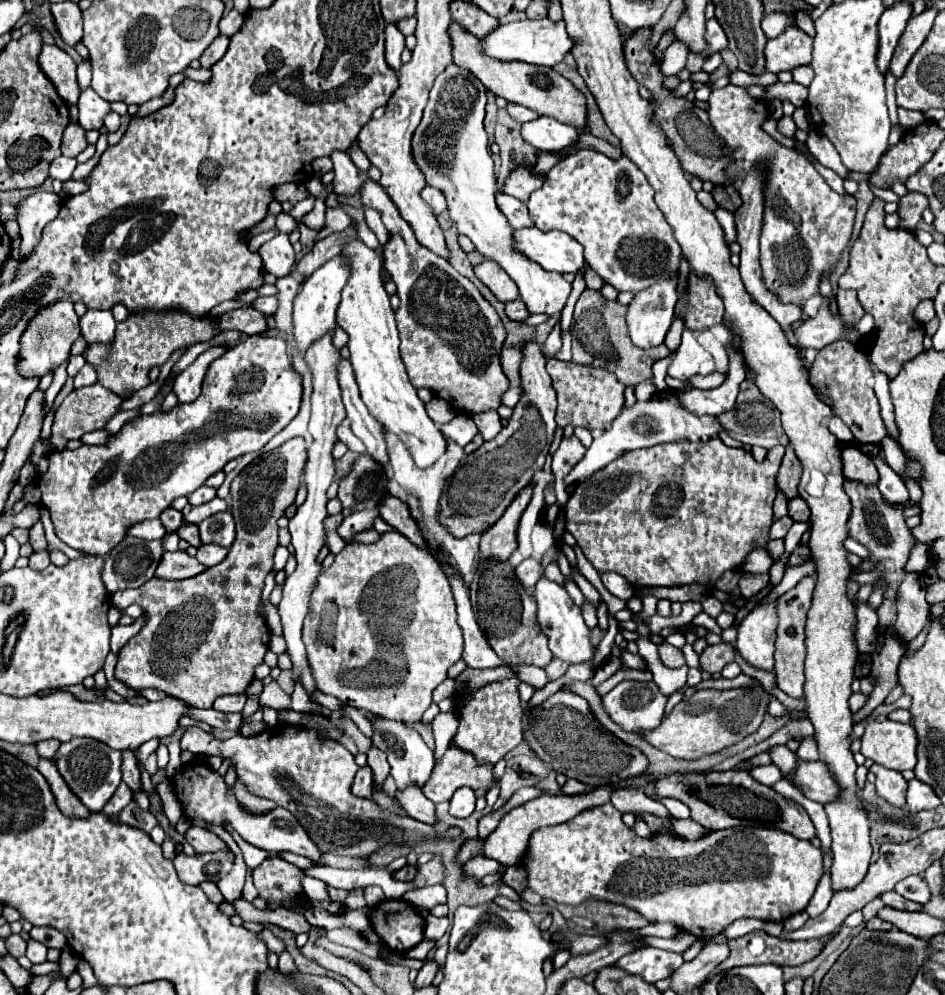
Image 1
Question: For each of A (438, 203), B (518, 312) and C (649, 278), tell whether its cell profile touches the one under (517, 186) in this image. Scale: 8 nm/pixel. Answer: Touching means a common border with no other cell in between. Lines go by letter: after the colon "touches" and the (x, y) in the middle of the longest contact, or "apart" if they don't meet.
A: apart
B: apart
C: touches (535, 189)

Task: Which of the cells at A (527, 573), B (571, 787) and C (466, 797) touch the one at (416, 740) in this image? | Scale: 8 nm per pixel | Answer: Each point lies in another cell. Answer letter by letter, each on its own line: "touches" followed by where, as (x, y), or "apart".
A: apart
B: apart
C: apart

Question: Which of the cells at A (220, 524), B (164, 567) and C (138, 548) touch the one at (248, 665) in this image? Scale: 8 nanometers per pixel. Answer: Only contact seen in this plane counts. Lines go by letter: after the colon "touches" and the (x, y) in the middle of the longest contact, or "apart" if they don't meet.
A: touches (235, 526)
B: touches (181, 579)
C: touches (134, 587)

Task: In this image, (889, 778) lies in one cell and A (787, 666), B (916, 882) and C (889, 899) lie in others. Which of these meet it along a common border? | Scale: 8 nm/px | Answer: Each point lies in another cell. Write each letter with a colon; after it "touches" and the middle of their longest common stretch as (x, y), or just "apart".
A: apart
B: apart
C: apart

